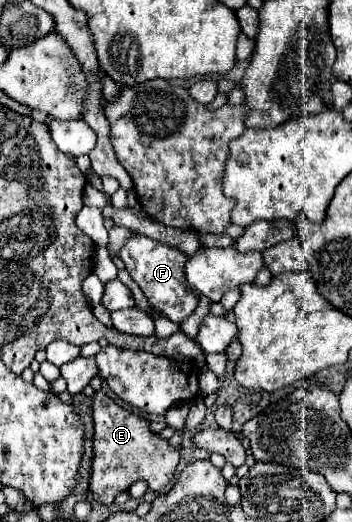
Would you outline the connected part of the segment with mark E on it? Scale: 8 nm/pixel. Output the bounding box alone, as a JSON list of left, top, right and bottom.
[89,390,177,504]

